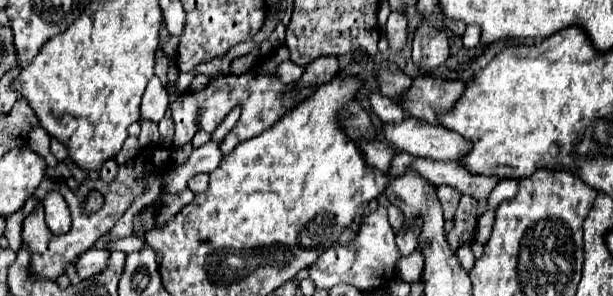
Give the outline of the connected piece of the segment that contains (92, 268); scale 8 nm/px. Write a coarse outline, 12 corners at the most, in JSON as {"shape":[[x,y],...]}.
{"shape":[[92,248],[76,262],[78,276],[90,278],[106,268],[108,252]]}

